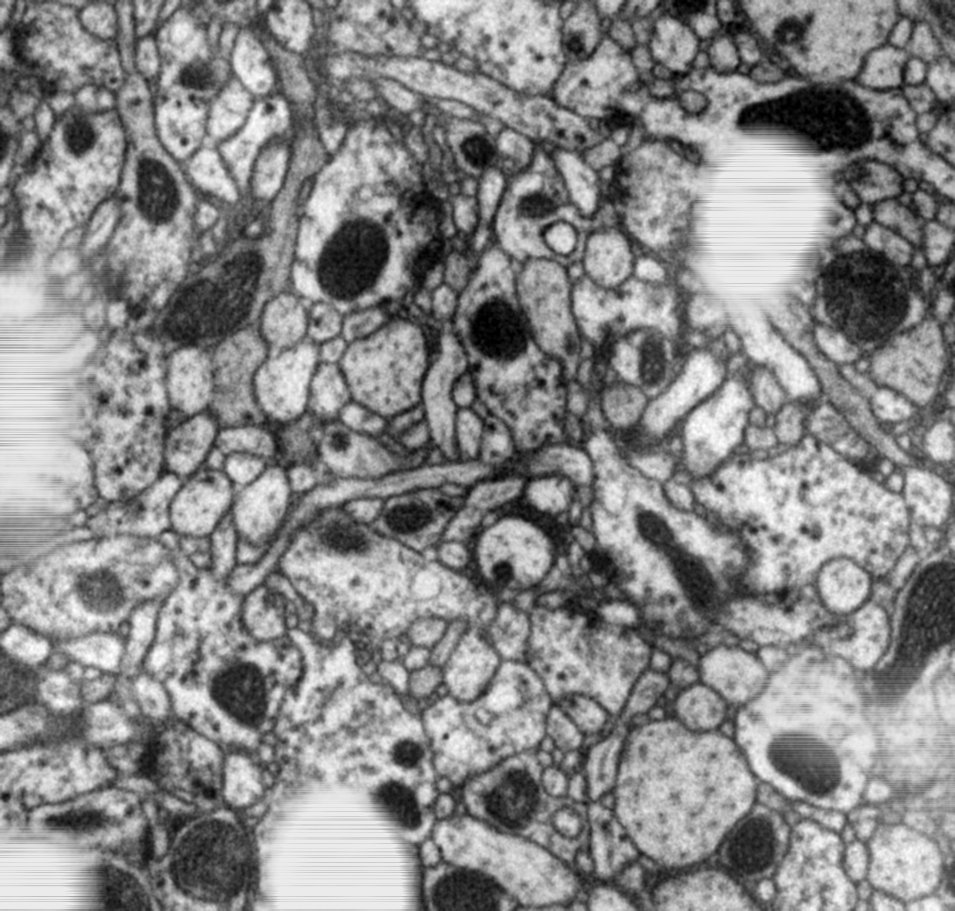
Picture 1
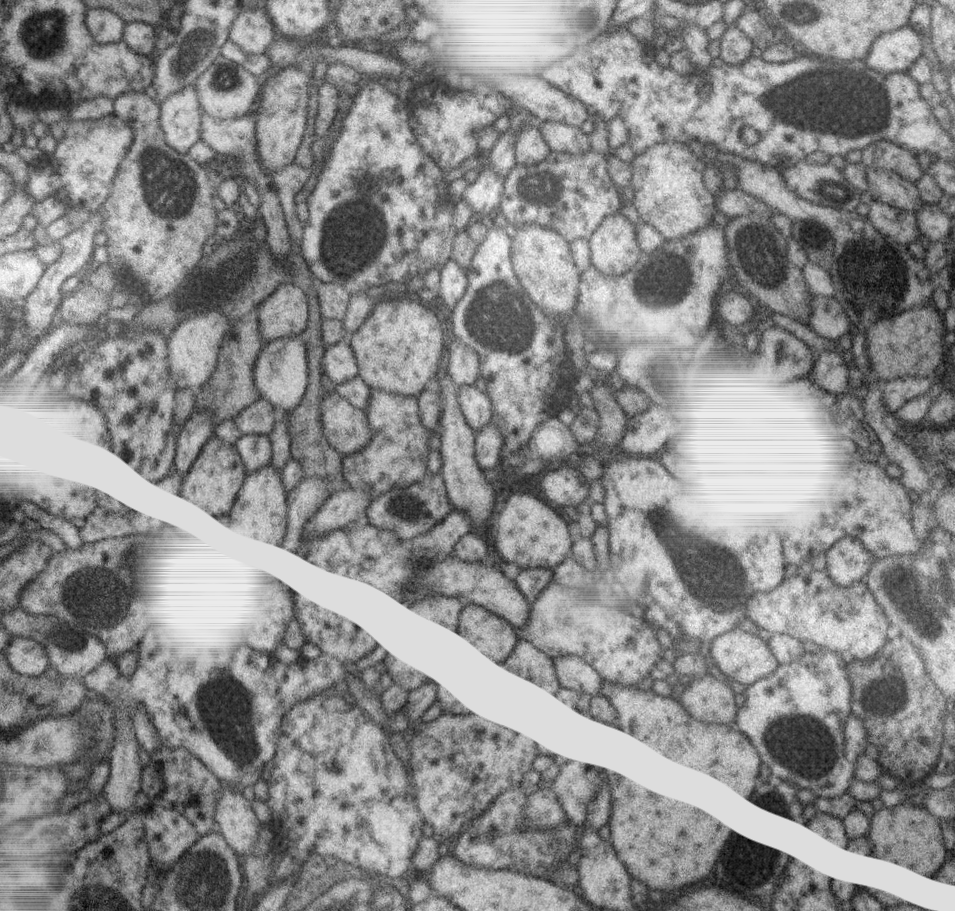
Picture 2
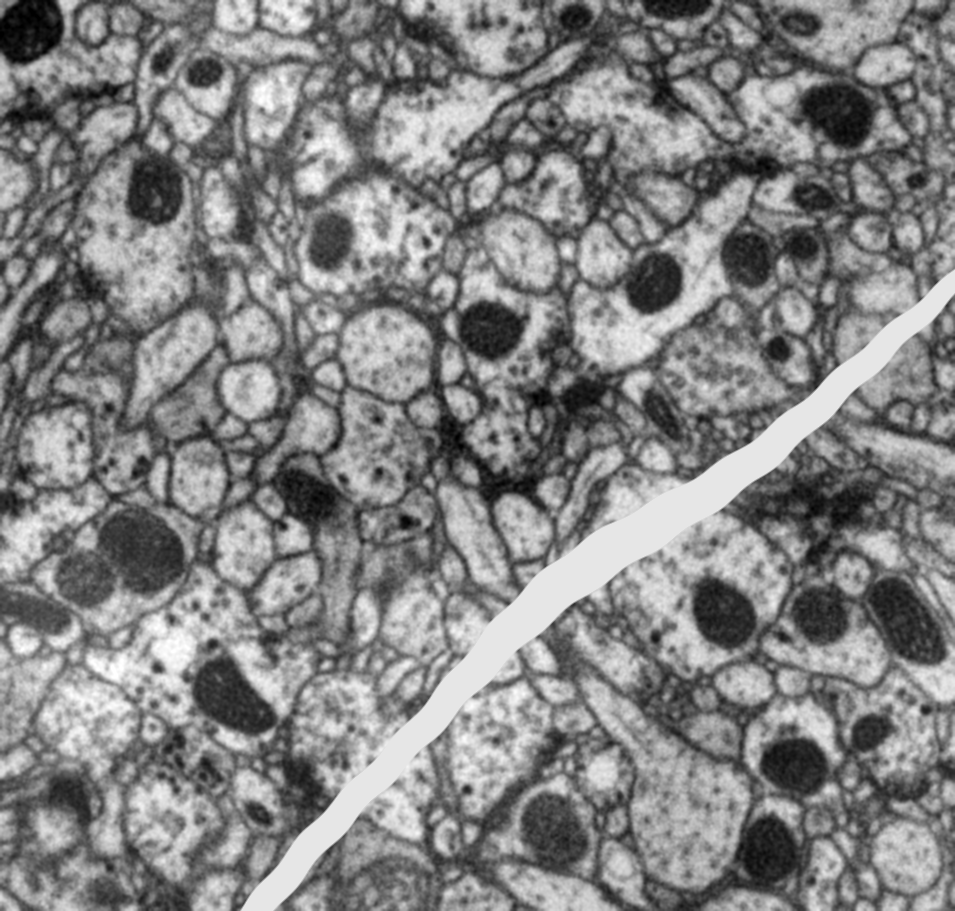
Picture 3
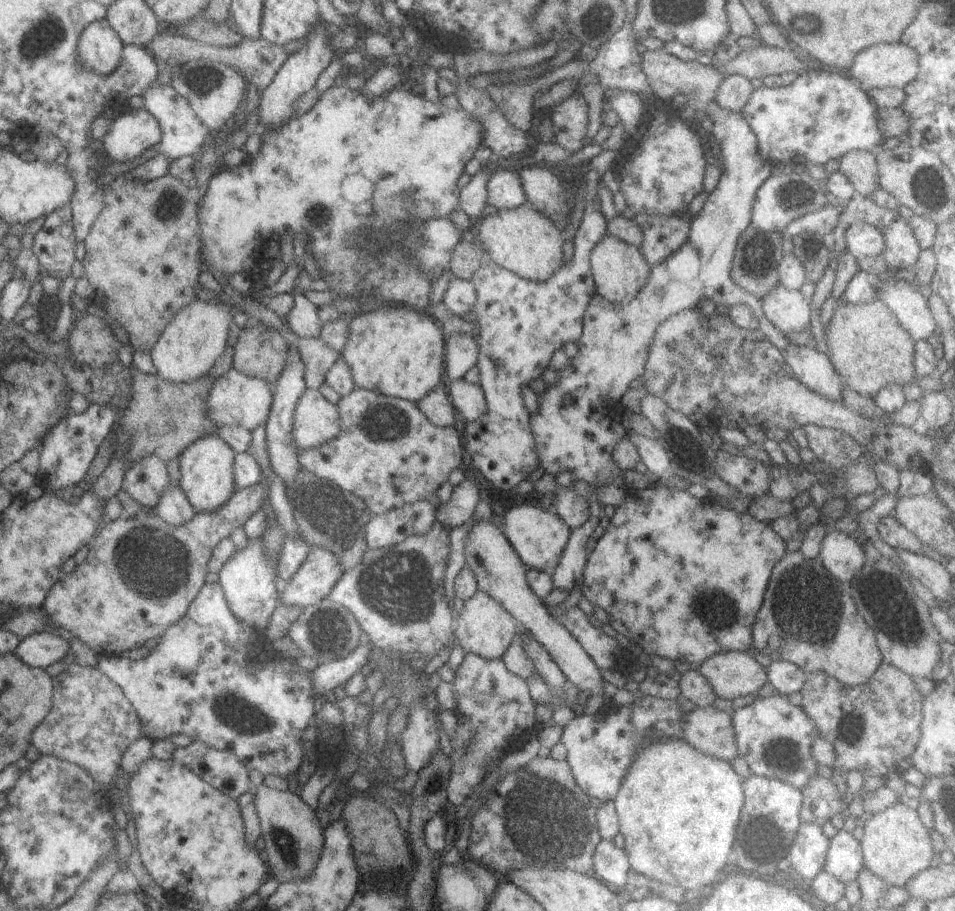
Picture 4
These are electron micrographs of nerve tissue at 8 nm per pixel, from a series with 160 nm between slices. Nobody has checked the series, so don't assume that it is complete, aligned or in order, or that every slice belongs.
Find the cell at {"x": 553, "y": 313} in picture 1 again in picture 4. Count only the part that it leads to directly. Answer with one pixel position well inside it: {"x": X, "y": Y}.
{"x": 522, "y": 240}

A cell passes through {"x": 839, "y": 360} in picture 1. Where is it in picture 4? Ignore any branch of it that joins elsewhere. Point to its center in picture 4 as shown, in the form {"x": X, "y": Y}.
{"x": 790, "y": 312}

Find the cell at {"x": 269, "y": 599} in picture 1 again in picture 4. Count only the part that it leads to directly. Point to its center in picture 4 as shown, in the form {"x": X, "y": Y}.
{"x": 320, "y": 573}

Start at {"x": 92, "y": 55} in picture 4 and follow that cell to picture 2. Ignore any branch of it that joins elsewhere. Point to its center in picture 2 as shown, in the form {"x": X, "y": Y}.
{"x": 106, "y": 27}

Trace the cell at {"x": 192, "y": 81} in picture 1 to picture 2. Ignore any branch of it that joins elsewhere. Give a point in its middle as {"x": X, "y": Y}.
{"x": 182, "y": 114}

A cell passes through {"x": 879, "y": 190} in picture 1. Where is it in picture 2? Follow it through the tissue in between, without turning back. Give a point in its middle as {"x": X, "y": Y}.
{"x": 888, "y": 155}

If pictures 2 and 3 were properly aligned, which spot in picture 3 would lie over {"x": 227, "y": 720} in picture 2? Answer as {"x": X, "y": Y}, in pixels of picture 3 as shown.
{"x": 228, "y": 691}

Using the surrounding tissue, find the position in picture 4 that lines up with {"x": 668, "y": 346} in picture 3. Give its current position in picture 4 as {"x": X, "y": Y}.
{"x": 676, "y": 355}

